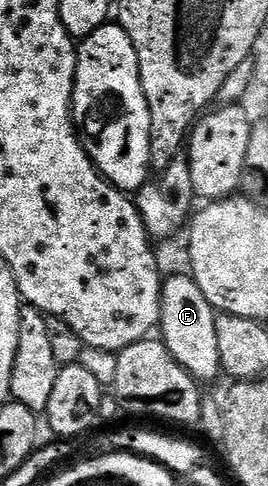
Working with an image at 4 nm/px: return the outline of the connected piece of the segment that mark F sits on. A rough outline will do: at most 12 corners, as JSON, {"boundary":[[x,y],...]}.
{"boundary":[[191,274],[160,289],[159,334],[197,381],[221,378],[217,312]]}

